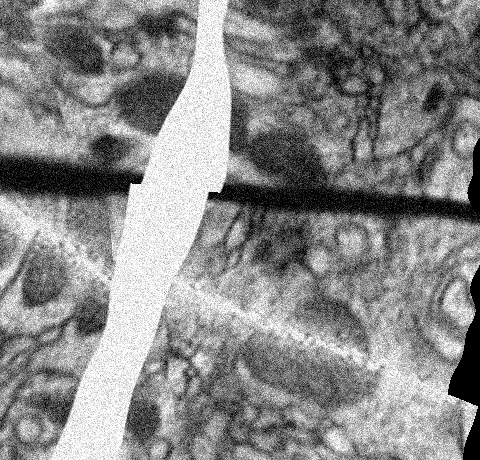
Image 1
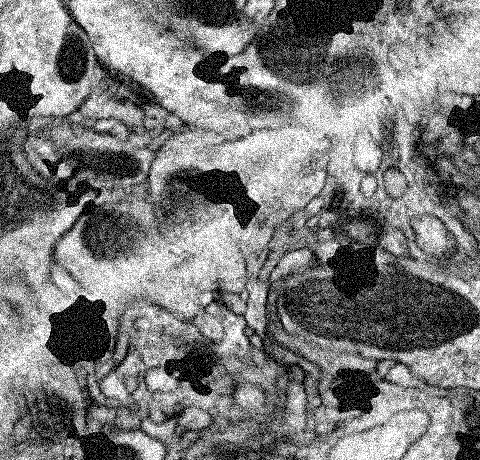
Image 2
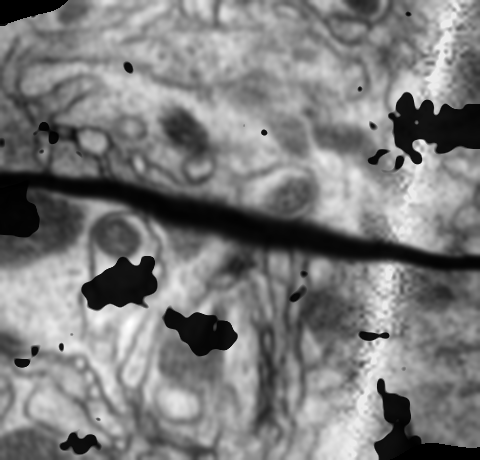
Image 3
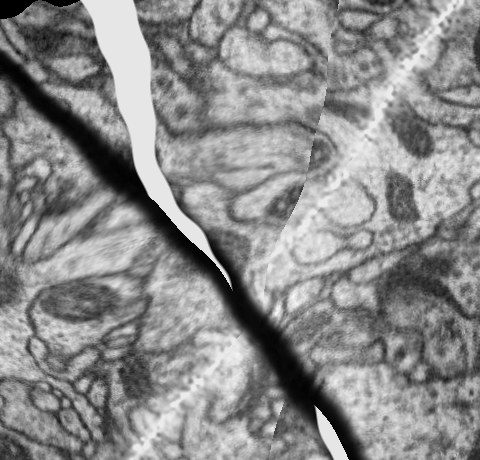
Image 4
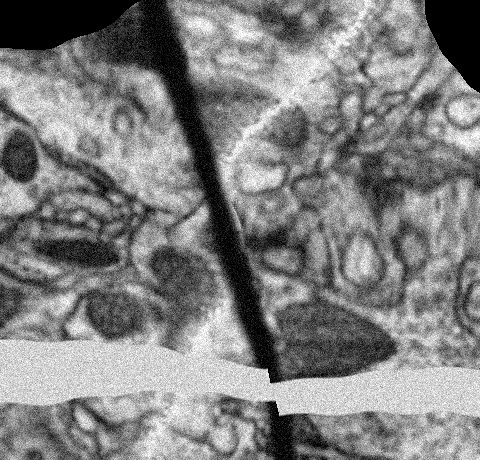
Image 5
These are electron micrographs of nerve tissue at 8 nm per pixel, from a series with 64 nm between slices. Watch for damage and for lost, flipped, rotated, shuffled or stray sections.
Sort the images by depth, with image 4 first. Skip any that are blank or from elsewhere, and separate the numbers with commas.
4, 3, 1, 2, 5

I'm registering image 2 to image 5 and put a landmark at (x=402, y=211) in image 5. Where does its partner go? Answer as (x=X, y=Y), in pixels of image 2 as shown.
(x=459, y=204)

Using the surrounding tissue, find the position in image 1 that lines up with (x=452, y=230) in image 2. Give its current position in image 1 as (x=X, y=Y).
(x=373, y=244)

